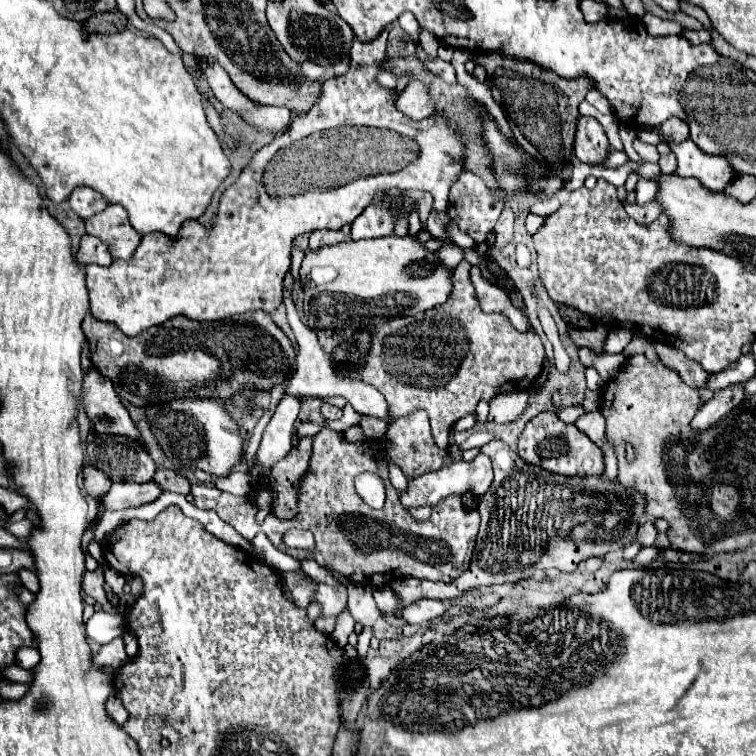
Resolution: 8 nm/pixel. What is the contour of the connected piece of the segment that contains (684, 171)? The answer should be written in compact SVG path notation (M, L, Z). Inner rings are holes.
M691 139L683 143L671 143L669 147L677 156L677 175L695 177L713 193L723 191L725 185L735 177L723 157L705 155Z

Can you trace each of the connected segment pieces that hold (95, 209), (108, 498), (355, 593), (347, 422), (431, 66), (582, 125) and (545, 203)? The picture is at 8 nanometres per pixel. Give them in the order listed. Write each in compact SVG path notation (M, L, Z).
M87 187L73 189L73 193L69 195L69 203L71 203L71 209L81 219L89 219L91 215L95 215L107 207L107 201L103 201L103 197L99 197L99 193L93 193L93 189L87 189Z
M149 481L143 485L137 483L113 483L111 489L97 499L97 509L99 513L107 511L123 511L123 509L133 509L141 507L145 503L155 501L161 495L161 489Z
M347 583L347 591L349 591L349 601L347 601L347 611L351 613L351 617L365 627L373 627L373 623L381 617L373 595L371 595L371 587L363 587L363 585L355 585L355 583Z
M345 405L345 407L343 407L343 417L341 417L339 421L333 421L333 423L339 425L337 431L345 431L345 429L349 429L351 425L357 425L357 423L359 423L359 415L357 415L357 411L355 411L351 405Z
M417 42L416 44L416 53L419 59L431 72L436 75L439 75L444 81L449 84L453 85L457 82L455 69L450 63L443 61L438 56L435 58L429 57L421 48L419 42Z
M581 117L577 121L575 143L573 143L573 151L577 159L589 165L601 163L607 155L607 147L609 147L609 141L605 137L601 123L595 117Z
M556 196L548 199L540 199L531 206L530 213L540 216L546 216L557 211L560 206L561 204Z

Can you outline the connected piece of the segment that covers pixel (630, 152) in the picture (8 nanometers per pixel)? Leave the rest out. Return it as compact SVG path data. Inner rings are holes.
M620 123L619 135L621 137L623 145L624 145L624 151L628 155L629 159L631 161L635 161L635 162L639 163L639 161L641 161L641 159L639 159L639 155L637 154L637 152L635 152L635 150L633 148L633 144L632 144L634 138L636 137L635 130L628 125Z

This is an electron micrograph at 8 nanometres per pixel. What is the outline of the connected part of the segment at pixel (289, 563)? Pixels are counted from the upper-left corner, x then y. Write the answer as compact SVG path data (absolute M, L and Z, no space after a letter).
M259 533L259 535L251 541L251 549L261 551L261 561L267 563L269 567L277 569L279 573L283 573L283 575L285 575L285 573L297 573L297 575L301 575L303 579L309 581L309 577L307 577L307 573L303 571L301 563L299 563L297 559L293 559L293 557L281 553L279 549L275 549L275 547L267 541L267 537L265 537L263 533Z

